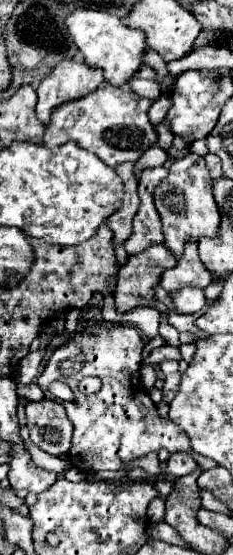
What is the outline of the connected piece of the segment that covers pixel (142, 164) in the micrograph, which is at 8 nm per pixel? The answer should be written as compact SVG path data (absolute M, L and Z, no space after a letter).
M155 144L155 146L151 146L137 162L135 162L135 178L139 180L139 176L141 176L141 170L145 170L145 168L155 168L155 166L163 166L165 164L165 160L167 160L167 154Z

